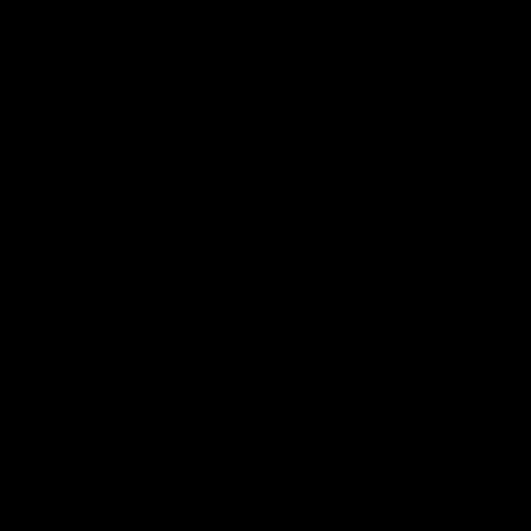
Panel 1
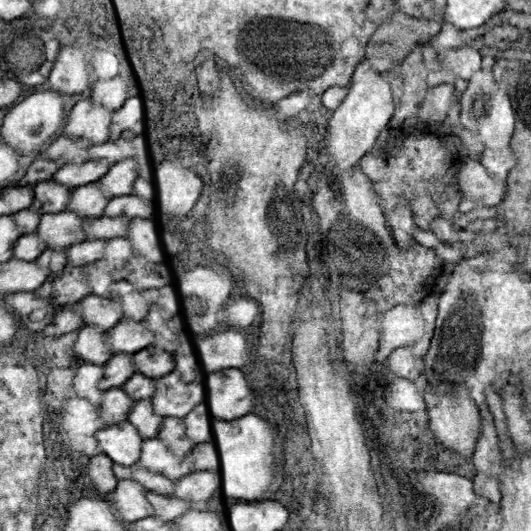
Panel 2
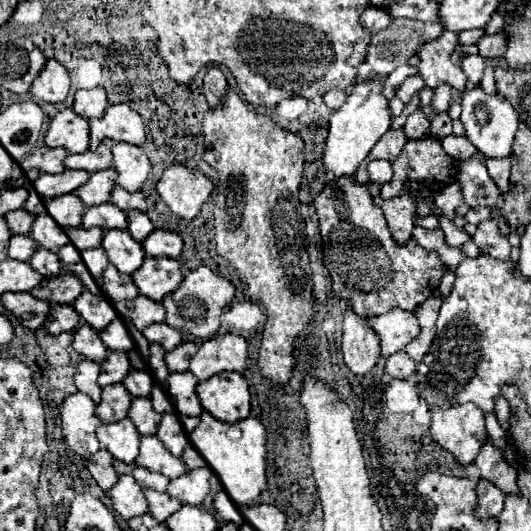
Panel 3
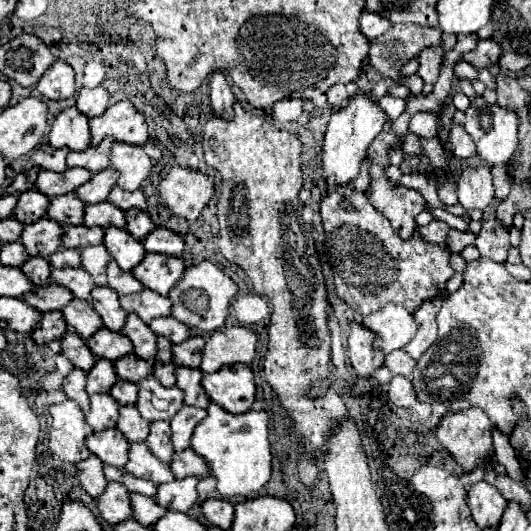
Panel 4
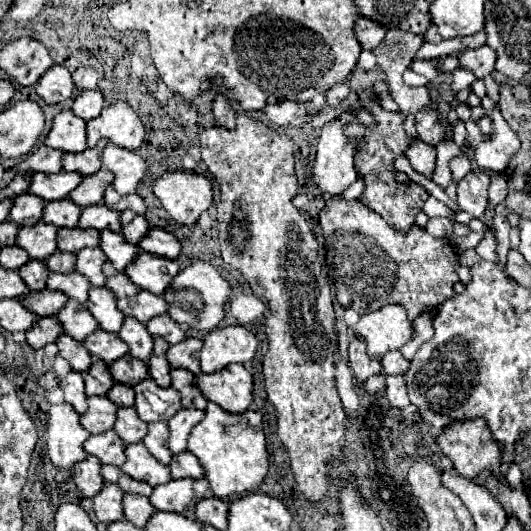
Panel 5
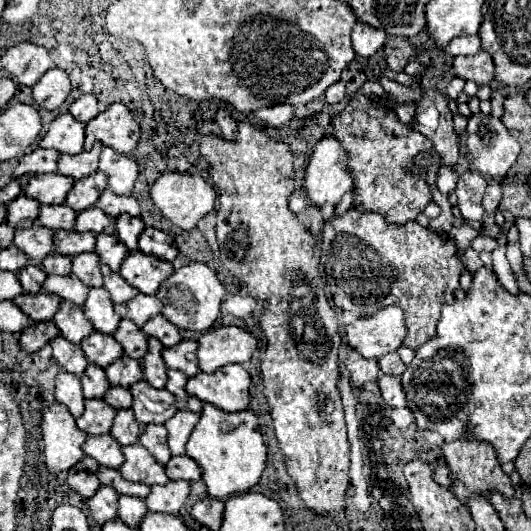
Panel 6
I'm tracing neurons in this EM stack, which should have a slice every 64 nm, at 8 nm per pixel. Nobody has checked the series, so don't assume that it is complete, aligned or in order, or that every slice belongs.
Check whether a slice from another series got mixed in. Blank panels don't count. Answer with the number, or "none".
none

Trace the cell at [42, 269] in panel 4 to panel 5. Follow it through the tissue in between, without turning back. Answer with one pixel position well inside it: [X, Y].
[34, 273]

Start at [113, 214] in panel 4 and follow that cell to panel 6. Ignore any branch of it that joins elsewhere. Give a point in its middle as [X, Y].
[92, 220]

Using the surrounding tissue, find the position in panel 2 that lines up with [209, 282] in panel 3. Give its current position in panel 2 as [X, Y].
[201, 281]

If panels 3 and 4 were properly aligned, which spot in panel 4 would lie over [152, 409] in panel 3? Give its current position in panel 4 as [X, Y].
[142, 416]

